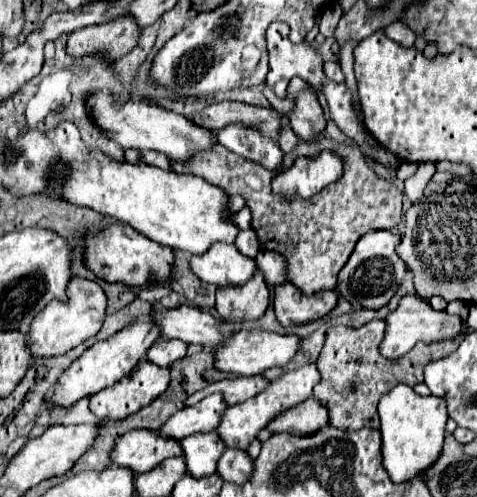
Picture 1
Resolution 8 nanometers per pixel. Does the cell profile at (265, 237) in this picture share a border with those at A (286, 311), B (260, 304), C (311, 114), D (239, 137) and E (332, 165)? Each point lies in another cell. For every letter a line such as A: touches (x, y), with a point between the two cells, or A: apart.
A: touches (308, 294)
B: apart
C: touches (311, 140)
D: touches (249, 159)
E: touches (308, 158)

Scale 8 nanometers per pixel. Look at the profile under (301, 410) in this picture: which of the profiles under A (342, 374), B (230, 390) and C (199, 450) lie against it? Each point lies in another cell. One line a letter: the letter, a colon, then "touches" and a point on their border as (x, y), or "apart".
A: touches (323, 406)
B: apart
C: apart

